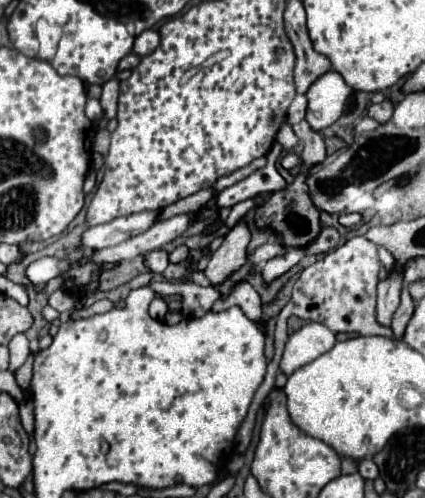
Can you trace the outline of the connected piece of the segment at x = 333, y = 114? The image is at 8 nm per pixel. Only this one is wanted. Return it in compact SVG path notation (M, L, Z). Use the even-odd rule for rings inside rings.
M328 70L322 74L306 92L308 98L308 110L306 110L306 120L314 130L324 130L330 124L334 124L348 102L348 98L354 94L350 86L346 86L344 78Z

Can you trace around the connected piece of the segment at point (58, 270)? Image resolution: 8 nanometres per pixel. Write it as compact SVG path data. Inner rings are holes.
M38 258L26 268L26 278L36 292L42 292L46 284L56 276L66 276L70 270L70 260L66 258Z

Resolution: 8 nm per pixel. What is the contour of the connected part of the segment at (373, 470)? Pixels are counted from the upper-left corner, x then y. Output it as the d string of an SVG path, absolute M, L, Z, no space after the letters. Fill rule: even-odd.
M364 458L364 460L358 464L358 472L360 472L362 478L366 478L366 480L376 480L376 478L378 478L378 466L372 462L372 458Z

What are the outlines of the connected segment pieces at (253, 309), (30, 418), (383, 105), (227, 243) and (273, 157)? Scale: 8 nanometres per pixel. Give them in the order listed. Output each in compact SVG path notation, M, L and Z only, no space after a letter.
M238 282L232 290L230 290L230 296L226 300L230 306L240 306L242 312L252 320L252 322L262 322L264 316L262 316L262 302L260 302L260 296L258 292L250 286L250 282Z
M26 400L20 404L20 420L22 420L24 430L32 438L32 430L34 430L34 404L32 404L32 400Z
M384 100L384 102L380 102L380 104L372 104L372 106L368 108L368 116L374 118L376 122L384 124L384 122L388 122L388 120L392 118L392 110L394 110L394 106L392 106L388 100Z
M238 222L224 238L222 246L212 254L204 274L212 284L222 282L246 262L246 248L250 242L250 230L244 222Z
M274 142L270 151L266 155L267 162L264 168L256 170L254 174L250 174L248 178L244 178L242 182L222 190L216 196L216 208L232 208L234 204L254 198L256 194L266 194L266 192L278 192L286 186L284 178L278 174L276 167L277 161L282 153L282 147L277 142Z

